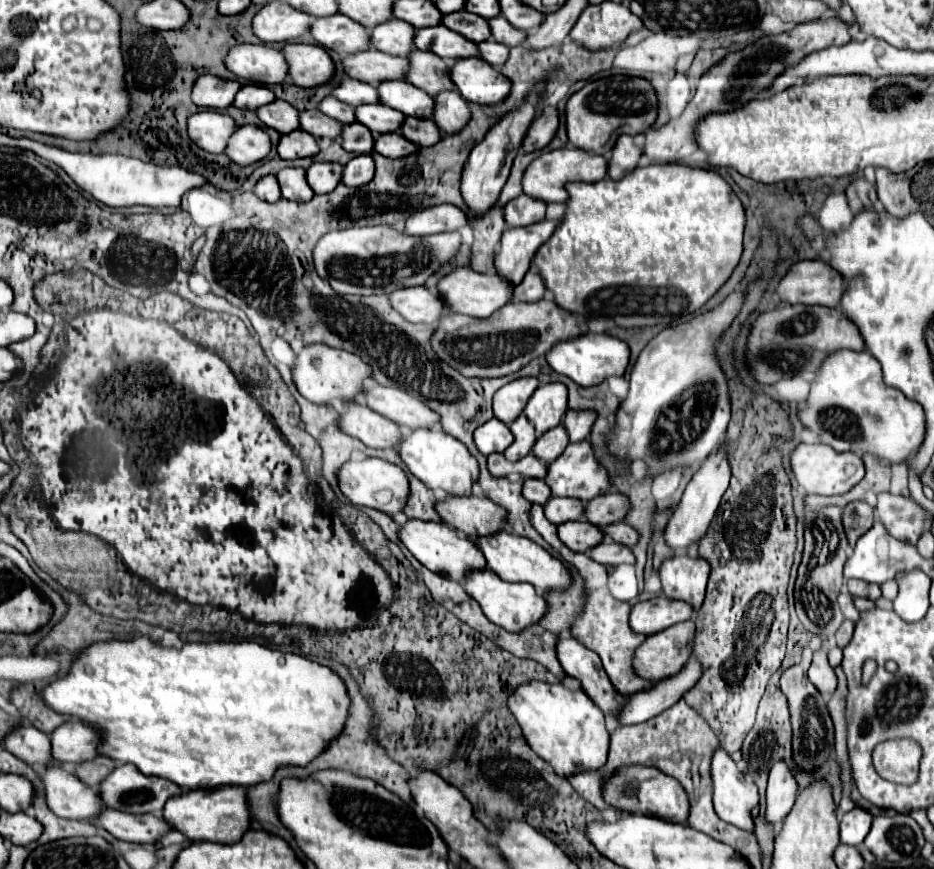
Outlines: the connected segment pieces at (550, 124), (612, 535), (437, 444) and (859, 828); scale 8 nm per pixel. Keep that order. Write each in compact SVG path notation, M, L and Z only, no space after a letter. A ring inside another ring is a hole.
M544 107L542 113L544 115L540 115L538 119L532 121L530 129L526 131L526 135L522 139L522 151L524 153L532 153L532 151L538 151L538 149L546 147L556 133L556 127L558 127L556 107Z
M618 521L614 525L606 525L606 527L602 527L602 531L604 531L606 539L612 539L612 541L628 545L628 547L634 547L638 541L638 533L624 521Z
M422 427L402 433L396 451L410 473L424 481L430 489L444 489L448 495L470 495L472 483L478 477L478 463L458 439L444 433L440 427Z
M854 807L850 813L842 815L840 821L840 843L858 847L866 839L872 825L872 815L860 807Z

